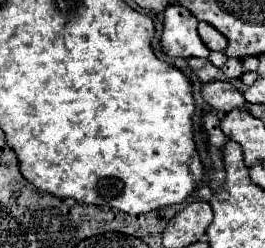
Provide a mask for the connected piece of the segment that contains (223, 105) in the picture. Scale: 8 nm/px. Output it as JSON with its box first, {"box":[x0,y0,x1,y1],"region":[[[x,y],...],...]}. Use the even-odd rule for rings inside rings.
{"box":[201,82,245,112],"region":[[[209,82],[201,88],[201,94],[203,100],[219,112],[229,112],[233,108],[245,106],[243,94],[237,88],[233,88],[229,82]]]}

